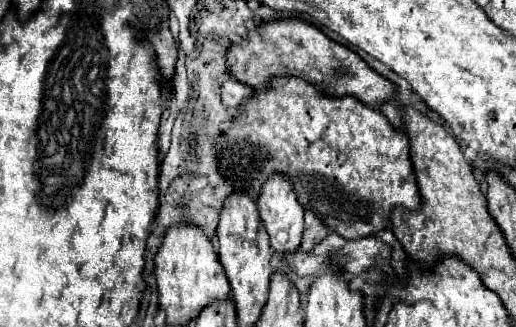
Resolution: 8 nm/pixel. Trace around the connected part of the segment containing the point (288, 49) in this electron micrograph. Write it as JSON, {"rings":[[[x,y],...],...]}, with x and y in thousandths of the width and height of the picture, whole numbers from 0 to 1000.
{"rings":[[[579,55],[514,67],[506,86],[486,92],[483,116],[467,135],[448,135],[440,165],[448,232],[486,269],[521,269],[529,239],[576,232],[591,239],[630,294],[688,294],[719,330],[738,330],[766,294],[766,257],[711,202],[684,153],[645,128],[622,92]]]}

